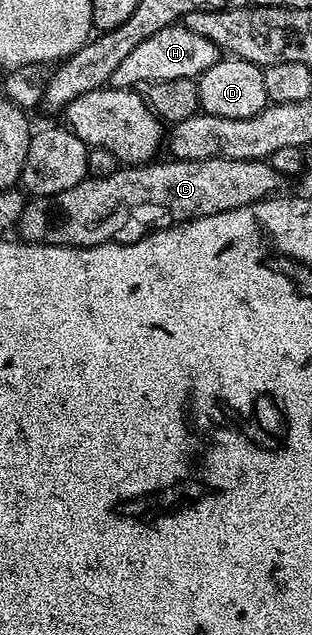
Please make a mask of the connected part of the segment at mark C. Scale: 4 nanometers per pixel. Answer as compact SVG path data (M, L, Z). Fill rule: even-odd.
M178 159L172 163L141 163L120 165L108 175L93 175L82 180L74 189L66 189L52 197L32 197L25 202L18 224L19 238L30 243L53 243L59 247L93 247L117 238L123 227L128 227L132 219L136 223L152 223L153 228L174 227L190 219L200 219L204 215L222 213L230 209L245 207L277 194L282 176L276 172L271 162L262 159Z

